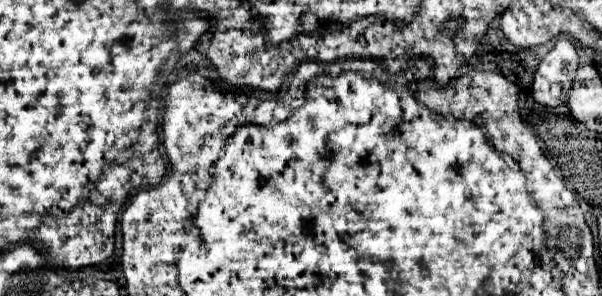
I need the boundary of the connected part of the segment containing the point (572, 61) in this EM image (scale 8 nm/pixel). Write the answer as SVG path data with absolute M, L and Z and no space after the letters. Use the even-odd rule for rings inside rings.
M561 38L553 50L541 60L531 94L543 106L561 106L569 98L569 90L579 68L579 56L571 40Z

